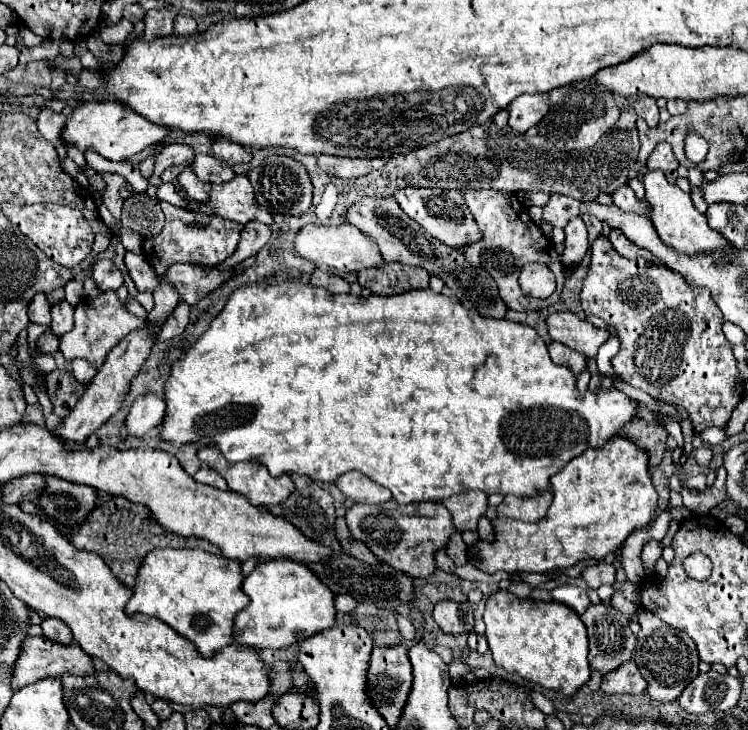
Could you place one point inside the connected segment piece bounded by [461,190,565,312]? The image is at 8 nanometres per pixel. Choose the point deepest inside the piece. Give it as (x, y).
(510, 239)

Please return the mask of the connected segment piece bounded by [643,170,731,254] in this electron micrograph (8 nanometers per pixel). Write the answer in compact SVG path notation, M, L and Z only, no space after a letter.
M661 170L645 172L643 174L643 186L645 186L645 200L651 206L651 222L657 228L659 238L667 246L673 246L675 250L681 250L685 254L731 248L729 242L725 242L725 238L721 238L721 234L717 234L715 230L709 228L705 214L695 210L691 196L687 192L683 192L677 184L669 184Z

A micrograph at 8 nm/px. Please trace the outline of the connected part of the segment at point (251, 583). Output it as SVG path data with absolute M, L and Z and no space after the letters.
M277 558L257 564L243 580L241 590L249 596L249 604L235 616L233 642L249 648L287 648L303 638L327 630L335 622L333 592L299 562Z

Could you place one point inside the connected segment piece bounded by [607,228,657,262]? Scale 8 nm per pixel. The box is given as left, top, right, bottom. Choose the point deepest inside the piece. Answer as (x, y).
(624, 248)

